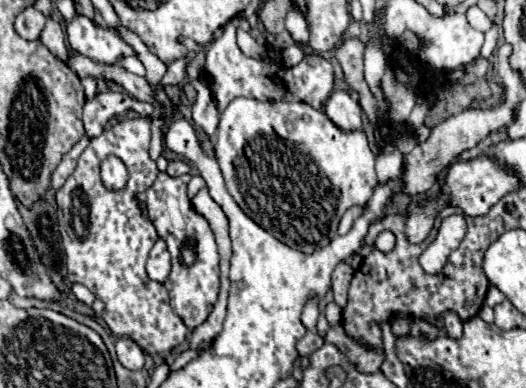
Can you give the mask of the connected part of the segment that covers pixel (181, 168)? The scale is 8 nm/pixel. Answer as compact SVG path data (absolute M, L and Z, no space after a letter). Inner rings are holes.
M172 160L172 162L168 164L168 170L166 170L168 176L184 176L184 174L188 174L188 172L190 172L190 166L188 166L184 160Z

